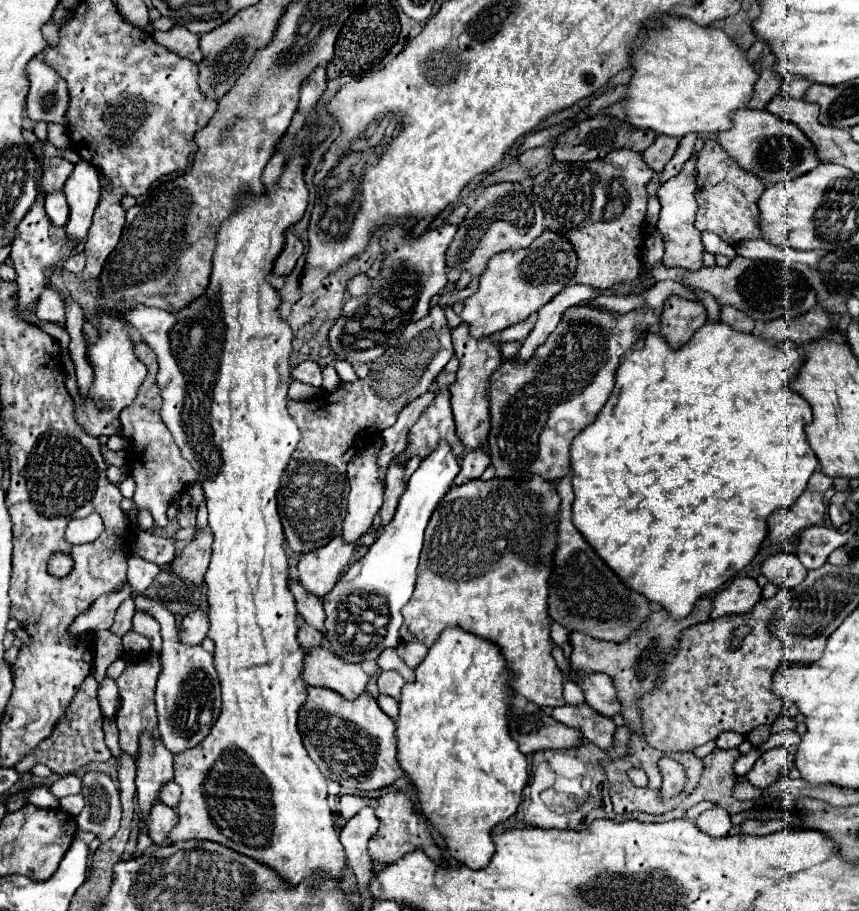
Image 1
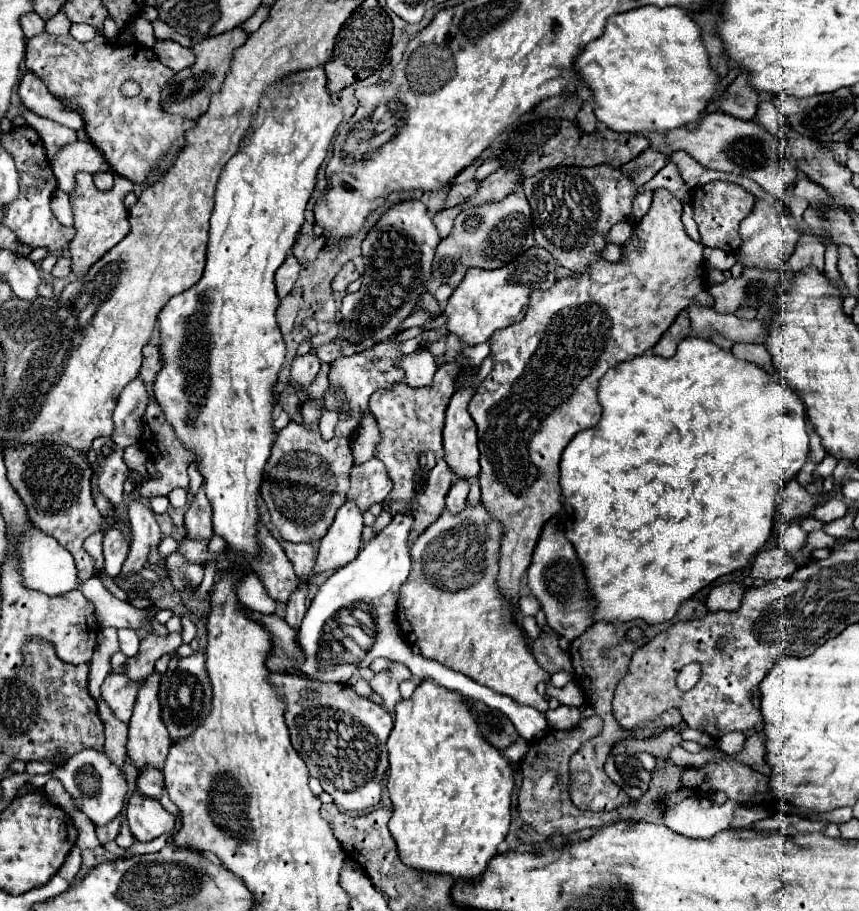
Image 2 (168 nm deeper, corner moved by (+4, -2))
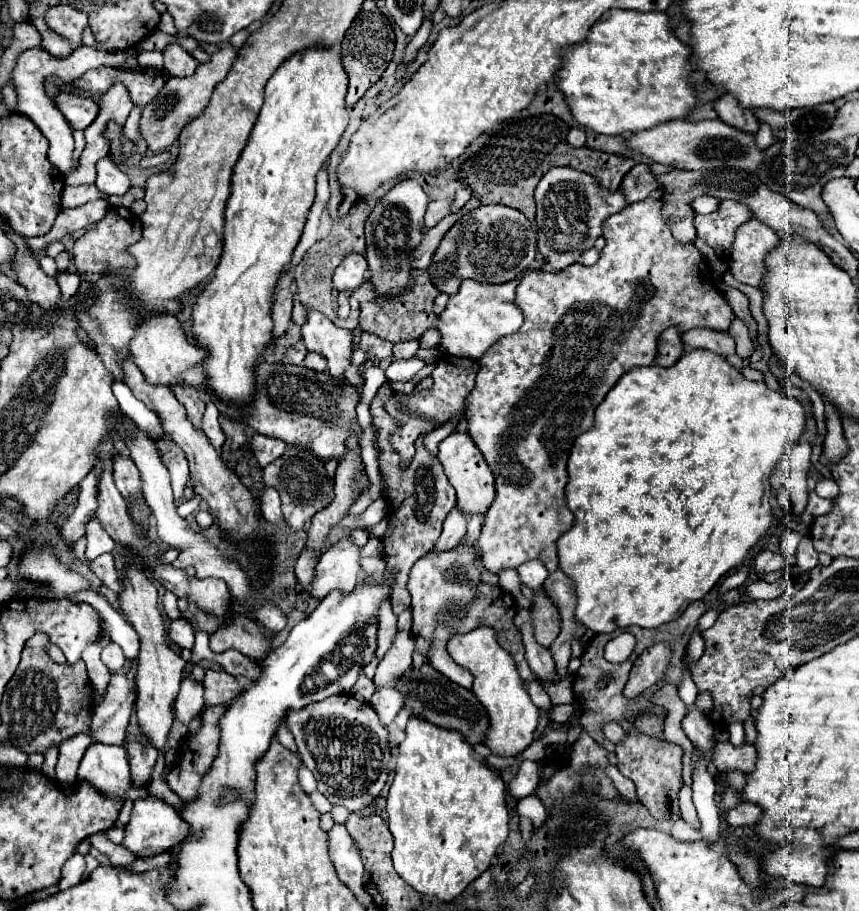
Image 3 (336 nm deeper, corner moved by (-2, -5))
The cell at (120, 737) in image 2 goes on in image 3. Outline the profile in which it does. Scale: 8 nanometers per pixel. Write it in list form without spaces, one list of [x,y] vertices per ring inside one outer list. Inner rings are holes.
[[[93,643],[89,649],[85,649],[83,661],[87,665],[87,671],[89,671],[89,679],[93,683],[93,689],[97,691],[99,697],[105,697],[105,691],[107,691],[107,685],[109,685],[109,679],[111,679],[111,673],[103,665],[103,661],[99,659],[99,655],[101,655],[101,645],[99,643]]]

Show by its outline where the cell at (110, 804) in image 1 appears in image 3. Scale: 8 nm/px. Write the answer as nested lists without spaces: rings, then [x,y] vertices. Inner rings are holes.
[[[89,745],[79,763],[77,779],[91,783],[103,797],[121,803],[147,795],[147,789],[133,785],[127,751],[119,745]]]

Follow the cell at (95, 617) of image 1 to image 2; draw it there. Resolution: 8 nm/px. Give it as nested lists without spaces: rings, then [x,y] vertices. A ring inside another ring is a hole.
[[[127,478],[125,486],[125,494],[127,494],[127,514],[129,514],[129,522],[131,522],[131,530],[133,530],[133,540],[131,540],[131,552],[121,568],[121,574],[115,578],[115,584],[119,584],[119,580],[123,576],[135,574],[137,570],[141,570],[147,562],[147,548],[149,546],[157,546],[161,542],[161,532],[155,520],[155,514],[149,506],[143,504],[143,500],[139,496],[135,496],[135,482],[131,478]]]

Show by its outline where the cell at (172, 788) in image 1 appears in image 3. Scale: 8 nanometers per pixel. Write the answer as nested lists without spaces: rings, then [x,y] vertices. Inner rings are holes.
[[[127,741],[125,749],[129,753],[129,767],[131,767],[131,777],[137,787],[143,787],[151,781],[151,771],[157,761],[157,749],[151,745],[141,745],[137,741]]]

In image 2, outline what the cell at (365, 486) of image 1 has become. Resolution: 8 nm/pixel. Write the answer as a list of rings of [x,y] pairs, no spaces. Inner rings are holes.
[[[345,502],[331,524],[331,530],[319,540],[319,552],[315,560],[315,574],[339,570],[355,560],[361,546],[363,514],[355,502]]]

